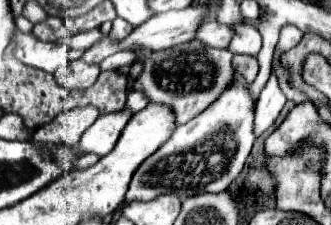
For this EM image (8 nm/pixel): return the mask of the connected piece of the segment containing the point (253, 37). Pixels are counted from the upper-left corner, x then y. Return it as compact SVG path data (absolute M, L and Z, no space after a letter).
M238 22L232 28L234 28L234 36L232 36L228 50L232 54L256 56L260 46L262 46L262 38L260 38L260 32L256 30L256 26L250 26L246 22Z

